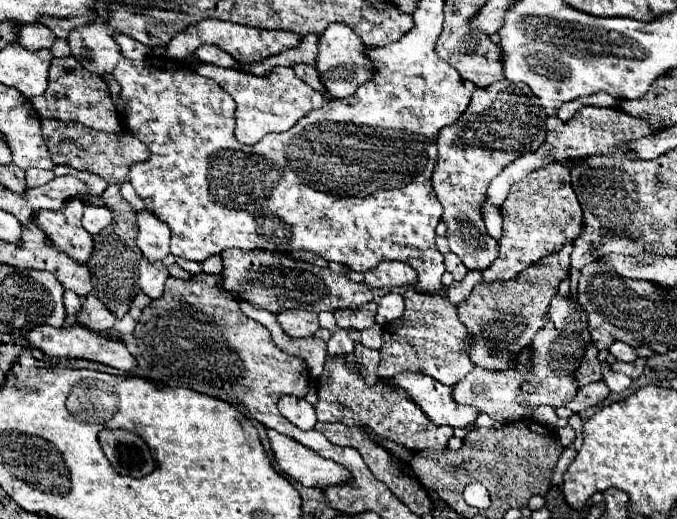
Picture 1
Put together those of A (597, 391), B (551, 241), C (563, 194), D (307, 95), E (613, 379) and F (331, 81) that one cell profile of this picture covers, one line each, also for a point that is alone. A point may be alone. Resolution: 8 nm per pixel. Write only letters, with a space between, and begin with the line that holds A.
A
B C
D
E
F

